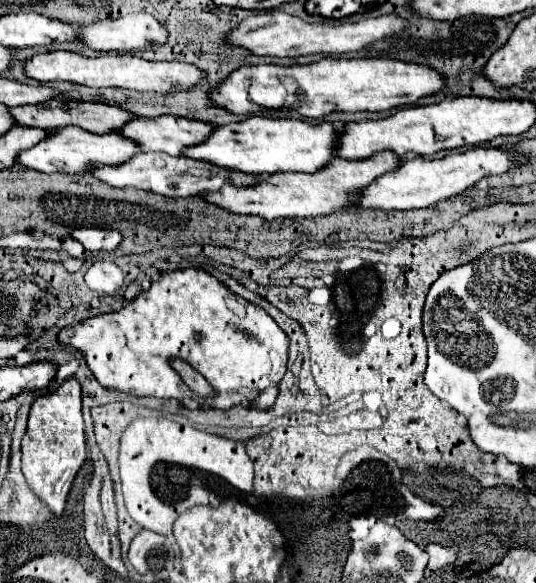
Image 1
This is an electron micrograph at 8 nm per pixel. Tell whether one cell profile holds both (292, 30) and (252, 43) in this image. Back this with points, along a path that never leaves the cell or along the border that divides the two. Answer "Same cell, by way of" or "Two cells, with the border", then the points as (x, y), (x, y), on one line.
Same cell, by way of (272, 30)

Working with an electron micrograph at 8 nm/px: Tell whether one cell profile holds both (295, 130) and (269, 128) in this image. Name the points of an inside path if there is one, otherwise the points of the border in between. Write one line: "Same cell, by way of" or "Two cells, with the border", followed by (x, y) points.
Same cell, by way of (283, 130)

